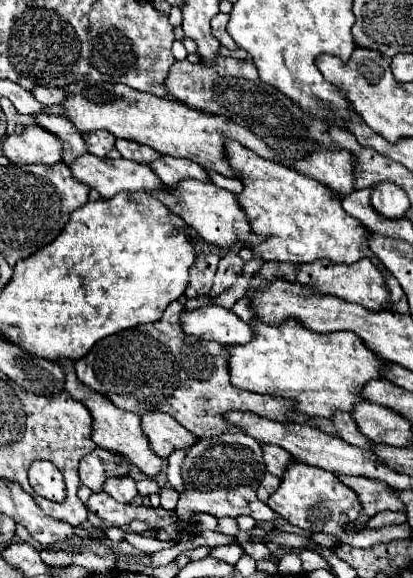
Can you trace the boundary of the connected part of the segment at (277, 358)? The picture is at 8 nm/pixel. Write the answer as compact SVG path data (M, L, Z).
M251 320L255 340L243 346L229 346L231 382L249 392L271 394L297 400L297 410L309 416L333 418L335 412L353 412L355 404L363 402L361 390L369 380L383 378L383 364L377 354L365 348L355 332L317 334L301 328L295 320L279 326L267 326Z

